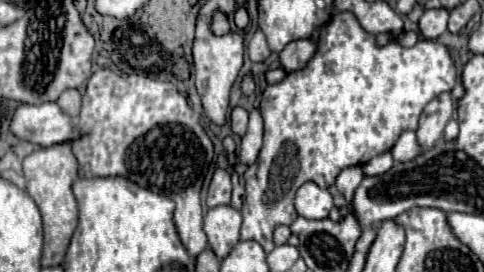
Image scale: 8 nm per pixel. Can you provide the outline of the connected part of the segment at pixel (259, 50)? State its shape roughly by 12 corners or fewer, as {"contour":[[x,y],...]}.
{"contour":[[260,30],[248,44],[252,62],[264,62],[270,56],[268,42]]}

